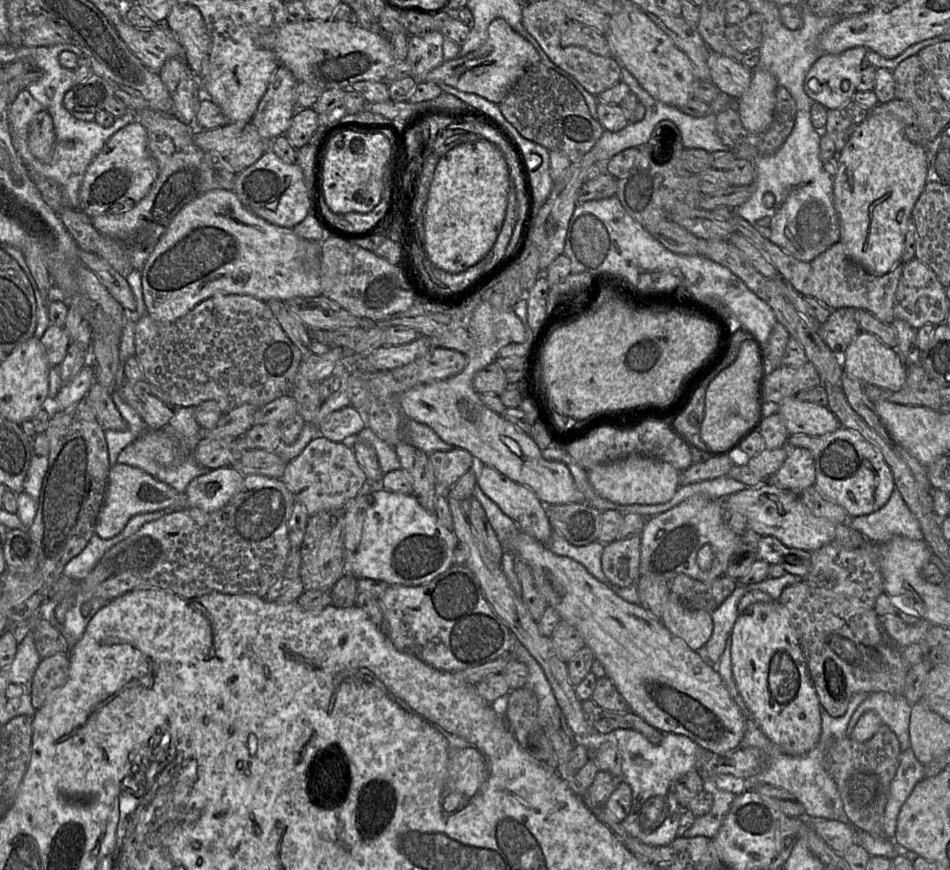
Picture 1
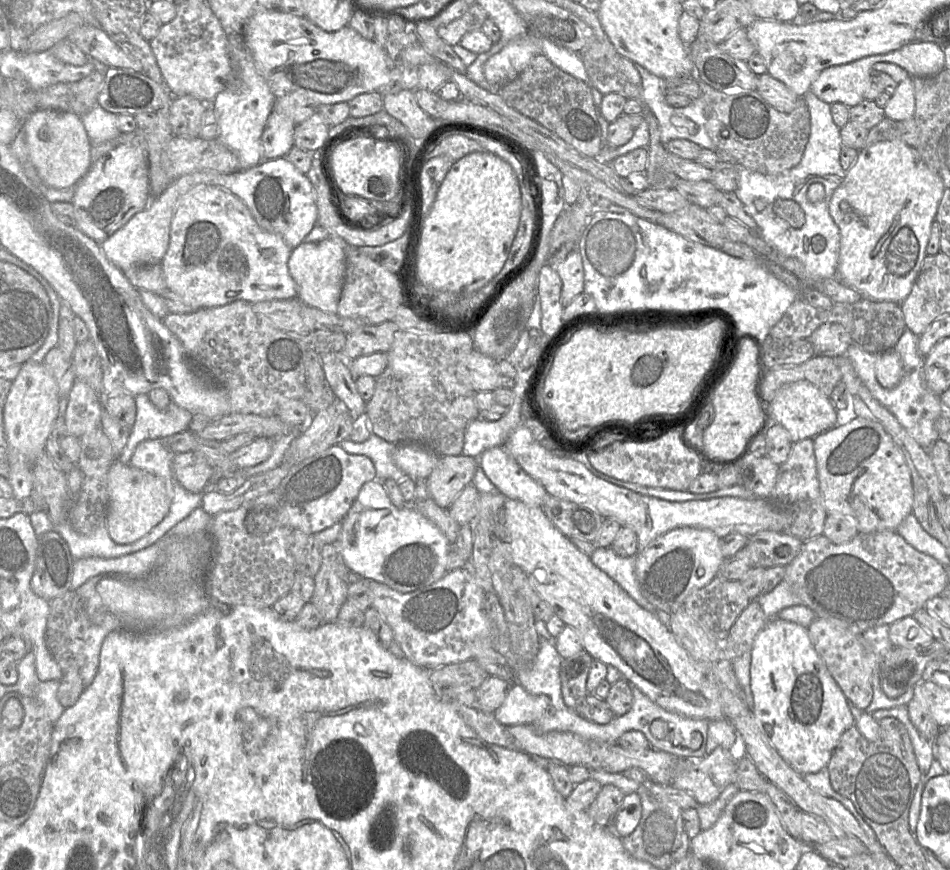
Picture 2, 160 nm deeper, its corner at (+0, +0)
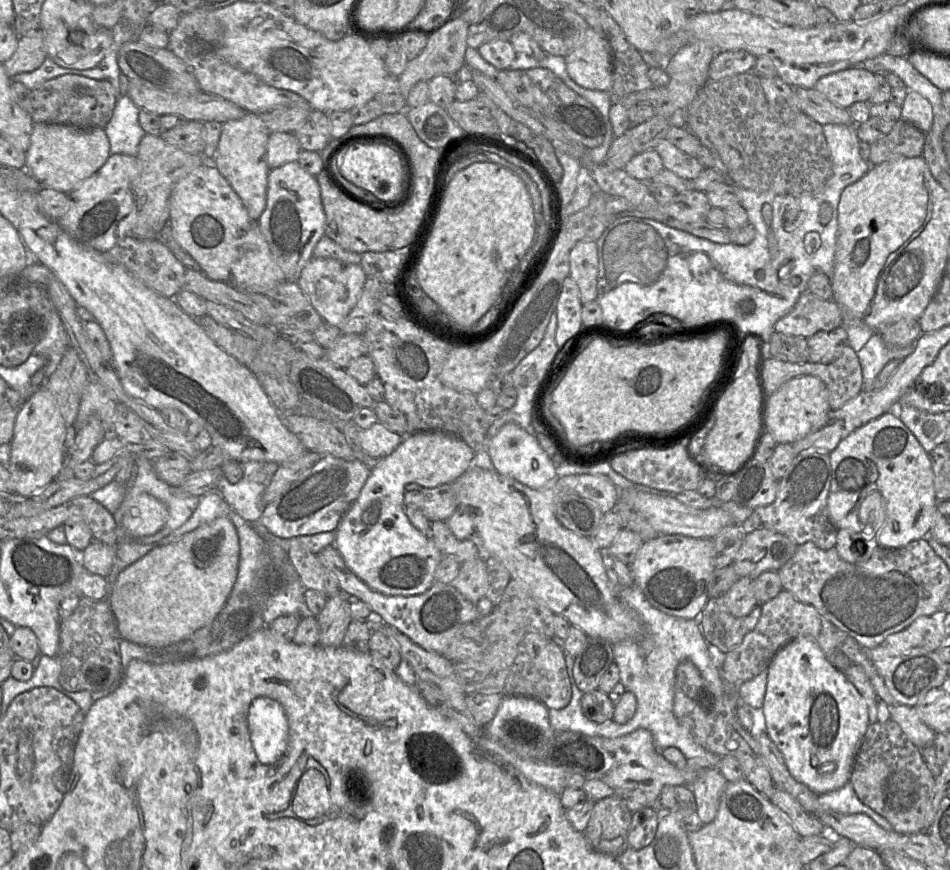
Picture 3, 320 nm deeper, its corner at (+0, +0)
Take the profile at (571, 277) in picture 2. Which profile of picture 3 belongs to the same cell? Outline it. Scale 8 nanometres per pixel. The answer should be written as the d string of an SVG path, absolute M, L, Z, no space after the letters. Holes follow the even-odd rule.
M596 241L577 243L569 255L569 277L577 284L582 304L596 301L598 252Z

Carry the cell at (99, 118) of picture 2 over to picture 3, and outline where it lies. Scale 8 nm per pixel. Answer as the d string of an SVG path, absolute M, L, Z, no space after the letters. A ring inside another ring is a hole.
M125 95L116 102L113 116L103 129L110 142L111 154L136 156L145 131L139 124L140 108Z

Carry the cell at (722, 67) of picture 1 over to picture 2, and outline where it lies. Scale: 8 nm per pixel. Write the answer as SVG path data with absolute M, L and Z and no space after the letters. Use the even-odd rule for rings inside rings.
M768 73L758 75L756 91L766 102L783 113L792 112L800 98L783 82Z

